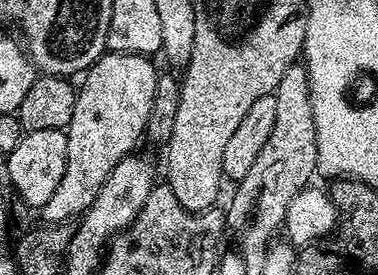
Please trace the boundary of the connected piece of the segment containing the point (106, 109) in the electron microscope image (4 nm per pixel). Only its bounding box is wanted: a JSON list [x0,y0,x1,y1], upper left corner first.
[42,53,158,223]

